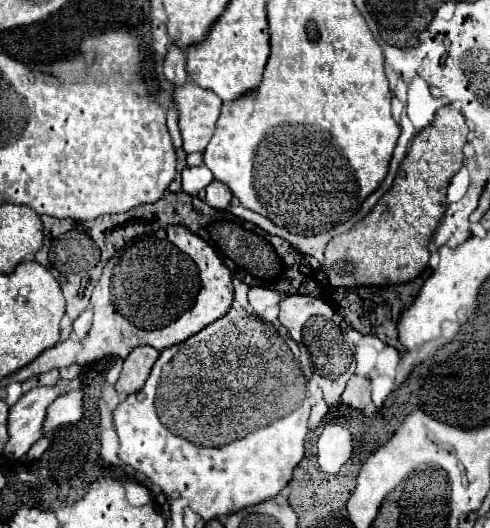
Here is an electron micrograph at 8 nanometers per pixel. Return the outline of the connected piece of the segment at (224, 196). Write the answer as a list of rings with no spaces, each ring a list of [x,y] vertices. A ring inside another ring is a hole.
[[[213,181],[205,191],[207,191],[205,201],[207,201],[213,209],[227,209],[227,207],[229,207],[233,193],[231,193],[231,189],[229,189],[225,183]]]

